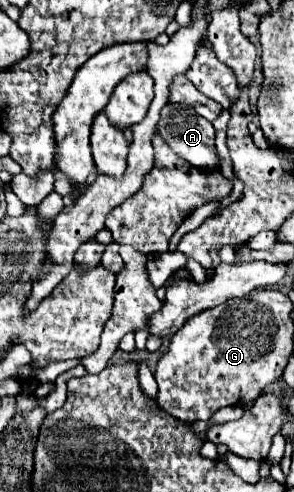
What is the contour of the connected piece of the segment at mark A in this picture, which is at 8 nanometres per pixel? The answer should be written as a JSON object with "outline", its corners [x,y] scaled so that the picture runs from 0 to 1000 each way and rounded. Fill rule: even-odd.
{"outline":[[[575,207],[548,224],[548,244],[534,252],[534,268],[548,272],[548,280],[561,280],[568,297],[595,313],[629,321],[629,329],[670,337],[684,350],[718,354],[718,350],[731,350],[745,341],[745,313],[738,313],[738,301],[731,301],[731,260],[724,260],[724,252],[711,244],[677,236],[656,224],[656,215]]]}

